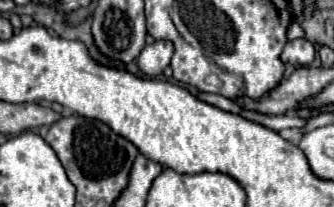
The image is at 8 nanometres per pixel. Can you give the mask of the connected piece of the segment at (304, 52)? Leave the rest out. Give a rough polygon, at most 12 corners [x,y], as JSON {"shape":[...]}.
{"shape":[[306,38],[282,50],[282,62],[296,68],[312,64],[316,48]]}

